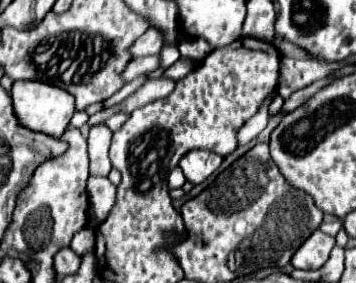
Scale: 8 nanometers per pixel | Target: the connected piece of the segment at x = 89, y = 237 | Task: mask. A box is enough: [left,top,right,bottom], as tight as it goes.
[71,229,95,257]

